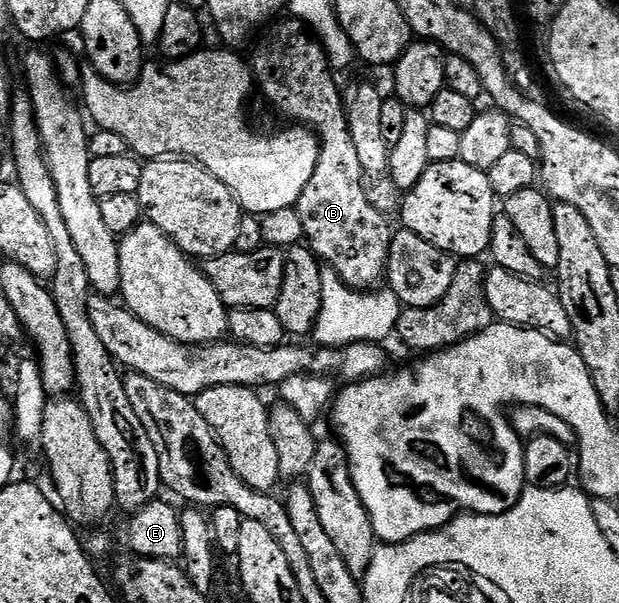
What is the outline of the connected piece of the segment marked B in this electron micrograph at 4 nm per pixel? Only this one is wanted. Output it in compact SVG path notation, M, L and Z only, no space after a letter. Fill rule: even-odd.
M291 16L285 18L285 22L277 21L259 39L260 47L257 48L256 55L250 58L250 69L254 75L255 85L264 93L265 100L282 117L289 118L289 123L299 124L311 130L320 139L318 168L314 168L310 184L306 184L294 207L298 216L302 216L304 242L308 249L316 253L321 263L327 269L333 270L351 290L372 292L385 281L388 272L388 249L392 243L394 226L388 223L391 222L389 215L379 214L370 205L370 200L366 200L366 175L358 160L358 152L354 149L354 140L350 140L346 98L342 90L340 94L340 86L335 78L337 75L332 63L328 61L328 54L320 45L319 38L309 30L305 22Z

